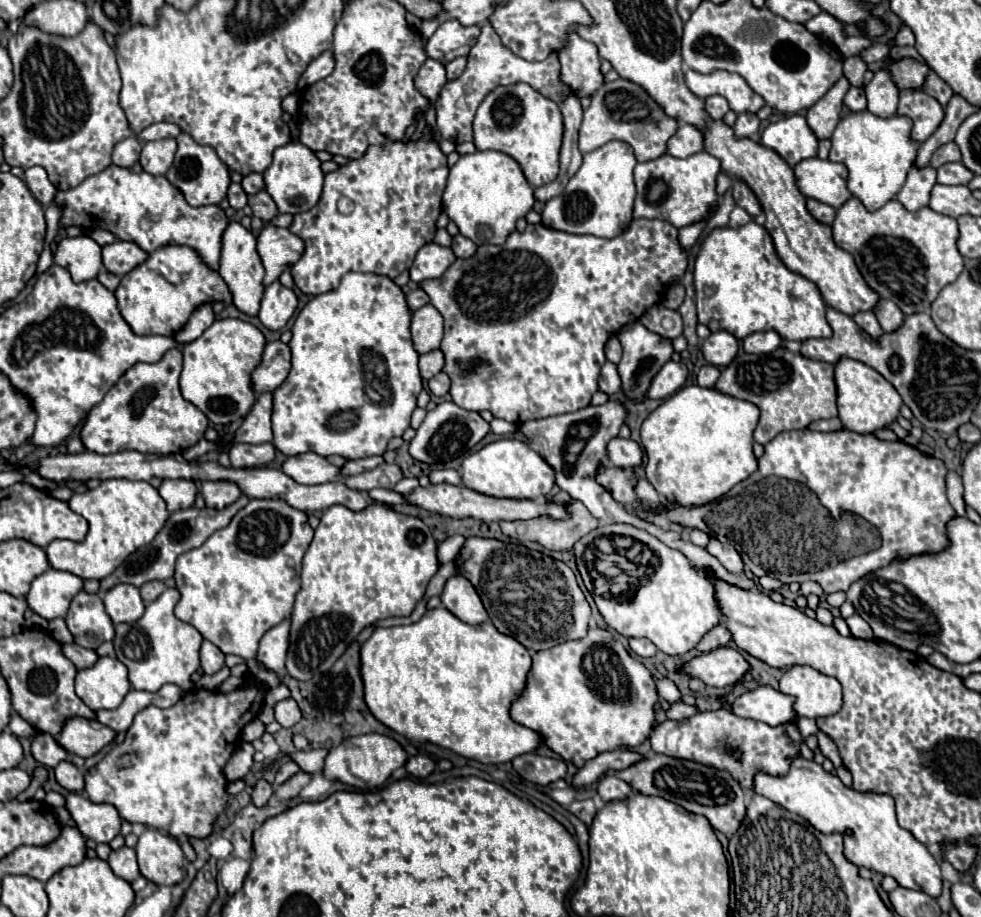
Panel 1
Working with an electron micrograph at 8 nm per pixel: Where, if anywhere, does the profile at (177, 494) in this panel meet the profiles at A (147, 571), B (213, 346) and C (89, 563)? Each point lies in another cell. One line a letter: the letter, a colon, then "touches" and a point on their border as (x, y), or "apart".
A: touches (182, 508)
B: apart
C: touches (163, 500)

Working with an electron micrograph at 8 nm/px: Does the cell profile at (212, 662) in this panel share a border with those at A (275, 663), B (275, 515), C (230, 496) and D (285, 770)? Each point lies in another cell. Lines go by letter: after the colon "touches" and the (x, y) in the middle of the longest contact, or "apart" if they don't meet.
A: apart
B: touches (215, 645)
C: apart
D: apart

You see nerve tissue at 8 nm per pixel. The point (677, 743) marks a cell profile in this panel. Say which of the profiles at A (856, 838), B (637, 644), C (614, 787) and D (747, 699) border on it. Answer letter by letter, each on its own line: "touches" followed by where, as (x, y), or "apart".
A: touches (773, 775)
B: apart
C: apart
D: touches (761, 721)

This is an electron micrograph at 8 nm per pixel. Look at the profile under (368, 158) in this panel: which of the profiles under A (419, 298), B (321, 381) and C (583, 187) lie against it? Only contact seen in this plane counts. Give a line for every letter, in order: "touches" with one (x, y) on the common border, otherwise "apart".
A: apart
B: touches (347, 273)
C: apart

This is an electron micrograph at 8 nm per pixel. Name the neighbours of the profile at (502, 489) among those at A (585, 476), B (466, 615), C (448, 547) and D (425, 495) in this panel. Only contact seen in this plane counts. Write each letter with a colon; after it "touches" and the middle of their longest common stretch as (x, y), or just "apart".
A: touches (548, 465)
B: apart
C: apart
D: touches (501, 497)

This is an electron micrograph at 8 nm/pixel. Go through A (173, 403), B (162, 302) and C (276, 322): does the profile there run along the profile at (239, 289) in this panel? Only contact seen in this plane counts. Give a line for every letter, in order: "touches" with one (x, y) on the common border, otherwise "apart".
A: apart
B: touches (226, 285)
C: touches (261, 301)

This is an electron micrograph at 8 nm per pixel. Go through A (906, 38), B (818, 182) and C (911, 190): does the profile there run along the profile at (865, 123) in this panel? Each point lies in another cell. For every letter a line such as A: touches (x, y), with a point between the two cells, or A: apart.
A: apart
B: touches (847, 174)
C: touches (904, 180)

